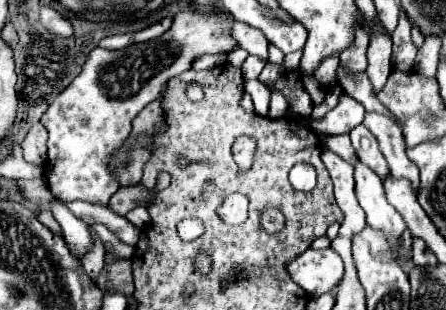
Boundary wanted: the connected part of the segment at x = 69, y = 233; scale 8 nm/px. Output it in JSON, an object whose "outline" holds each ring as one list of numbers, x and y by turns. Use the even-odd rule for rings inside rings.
{"outline":[[53,203,51,205,51,213,53,217,57,219,57,223,61,225,63,229,63,237,67,241,67,245,85,245,85,251,91,249,93,241,91,241,91,235,87,231,87,223,81,223,75,215,71,215,67,211,67,207,63,203]]}

